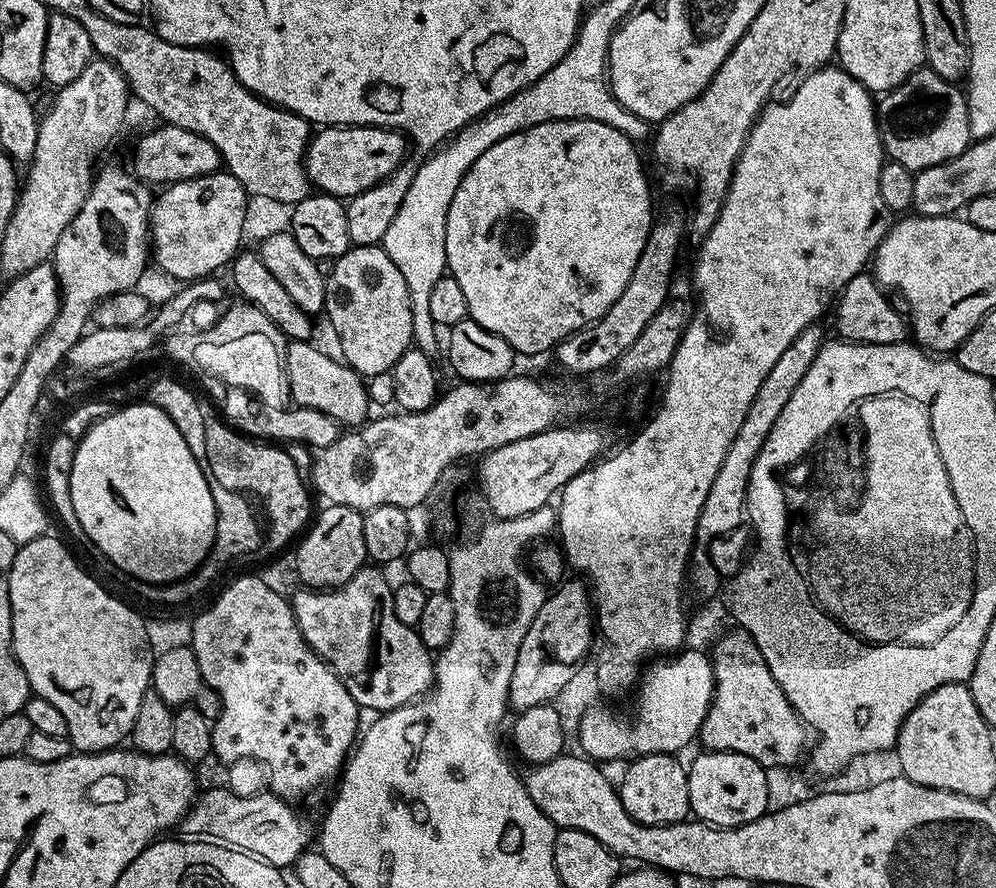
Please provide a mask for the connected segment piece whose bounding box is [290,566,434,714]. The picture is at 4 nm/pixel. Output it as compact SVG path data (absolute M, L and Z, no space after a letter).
M365 566L360 571L354 574L354 578L350 578L344 583L343 588L334 588L331 590L317 590L307 586L301 587L301 592L296 592L290 596L290 603L292 606L292 613L300 627L300 633L306 643L320 655L320 657L327 662L331 668L338 674L340 681L346 686L346 690L350 690L350 694L354 698L354 702L361 709L373 708L373 713L383 714L392 712L395 708L400 708L404 704L411 704L413 700L419 700L421 696L427 693L428 689L434 683L434 656L433 653L421 642L420 634L411 624L403 624L398 622L398 614L394 614L394 598L392 597L393 585L388 584L388 580L375 567Z

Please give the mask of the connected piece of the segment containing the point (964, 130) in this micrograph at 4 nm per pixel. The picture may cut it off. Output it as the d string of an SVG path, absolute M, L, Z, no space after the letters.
M921 66L910 73L900 83L900 87L892 88L879 97L876 104L876 121L880 124L880 141L884 144L888 160L896 160L915 174L930 166L950 162L950 158L958 158L958 154L968 149L973 139L968 121L968 97L961 89L959 92L956 88L959 87L953 81L934 74L927 66Z

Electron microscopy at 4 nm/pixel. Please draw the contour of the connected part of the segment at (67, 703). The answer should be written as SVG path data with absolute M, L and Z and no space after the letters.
M45 534L17 547L8 579L12 607L12 652L28 679L29 689L46 698L66 718L68 739L77 753L106 752L131 737L142 694L150 690L154 655L148 648L145 617L111 596L60 540Z

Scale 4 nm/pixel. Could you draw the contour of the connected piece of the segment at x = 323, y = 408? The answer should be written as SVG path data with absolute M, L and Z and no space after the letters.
M294 340L287 345L284 354L284 373L288 376L288 390L290 400L293 405L310 407L322 414L329 415L337 421L340 426L360 426L369 419L370 401L368 389L360 373L349 368L347 364L341 362L335 355L327 356L320 348L315 348L315 343L307 340Z

